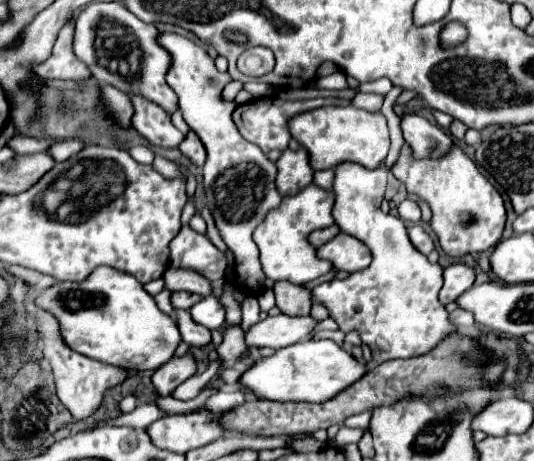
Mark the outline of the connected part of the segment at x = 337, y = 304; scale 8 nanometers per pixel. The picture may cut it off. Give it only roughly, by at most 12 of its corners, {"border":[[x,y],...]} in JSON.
{"border":[[334,169],[336,225],[368,269],[314,287],[376,363],[432,351],[454,325],[442,267],[382,213],[386,171]]}

